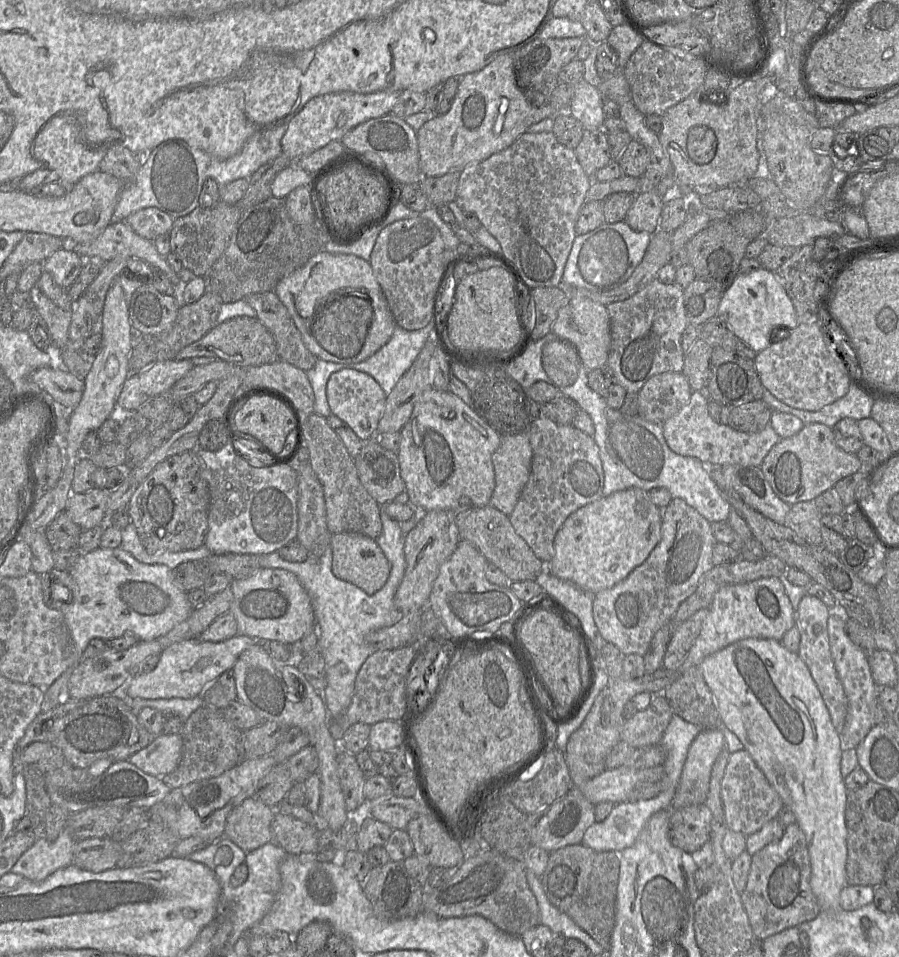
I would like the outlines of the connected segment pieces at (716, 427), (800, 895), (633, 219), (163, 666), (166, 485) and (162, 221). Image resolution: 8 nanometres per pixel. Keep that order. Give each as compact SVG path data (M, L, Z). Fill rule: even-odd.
M693 391L688 404L662 424L669 448L681 456L697 458L706 465L760 467L770 449L781 439L770 424L757 433L744 433L715 422L708 412L709 400Z
M796 822L784 828L779 841L766 845L751 856L747 884L740 896L757 941L817 917L821 909L812 892L810 876L806 838Z
M655 190L636 193L625 221L635 231L654 234L659 229L664 203L665 199Z
M241 634L221 642L202 641L195 637L172 644L159 654L159 662L153 671L137 675L124 687L123 696L128 700L199 696L223 672L233 668L243 651L257 643L267 644Z
M195 451L173 455L158 463L139 484L127 507L130 522L148 554L192 550L204 545L208 531L210 494Z
M148 207L131 214L125 222L139 236L153 241L160 235L169 235L174 220L166 212L156 207Z

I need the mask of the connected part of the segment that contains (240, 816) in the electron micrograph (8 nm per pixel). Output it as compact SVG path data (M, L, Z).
M256 796L246 798L233 808L226 819L224 836L245 851L273 841L272 821L276 810Z

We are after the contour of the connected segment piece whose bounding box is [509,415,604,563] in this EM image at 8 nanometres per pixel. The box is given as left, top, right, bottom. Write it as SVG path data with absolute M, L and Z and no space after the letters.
M541 415L531 421L529 440L532 448L531 471L509 521L536 557L548 563L554 556L556 533L566 518L603 497L604 472L599 447L593 437L572 425L559 425Z

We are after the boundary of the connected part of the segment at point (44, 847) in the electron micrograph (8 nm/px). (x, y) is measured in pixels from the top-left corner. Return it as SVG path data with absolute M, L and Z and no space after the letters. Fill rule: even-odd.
M67 824L54 841L40 835L34 845L20 856L11 871L35 882L43 881L56 870L73 864L75 842Z

